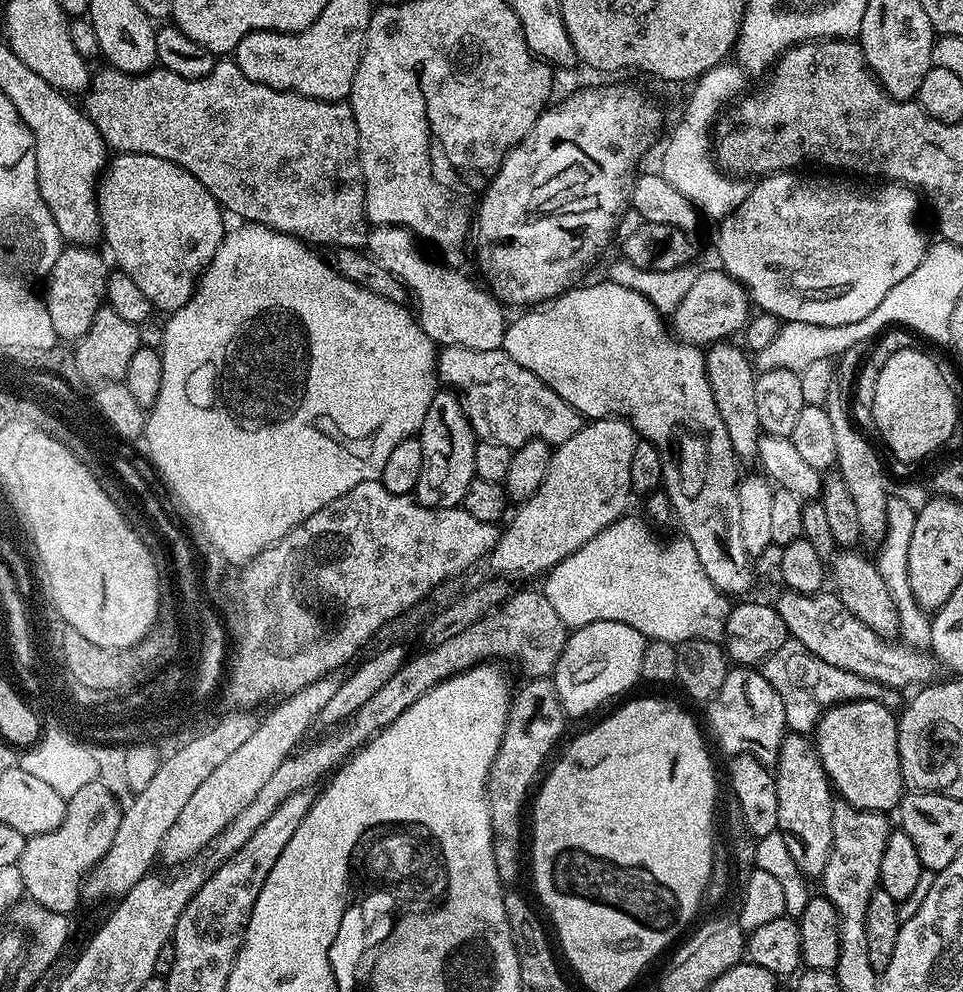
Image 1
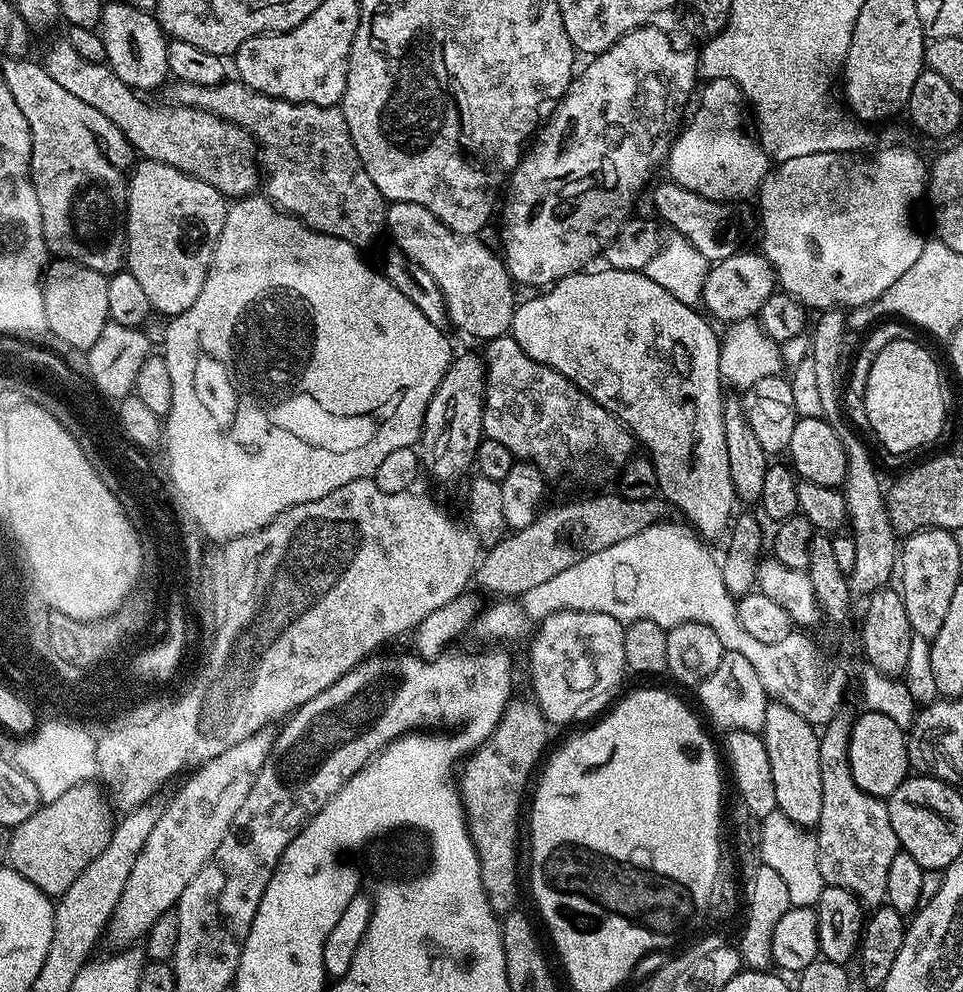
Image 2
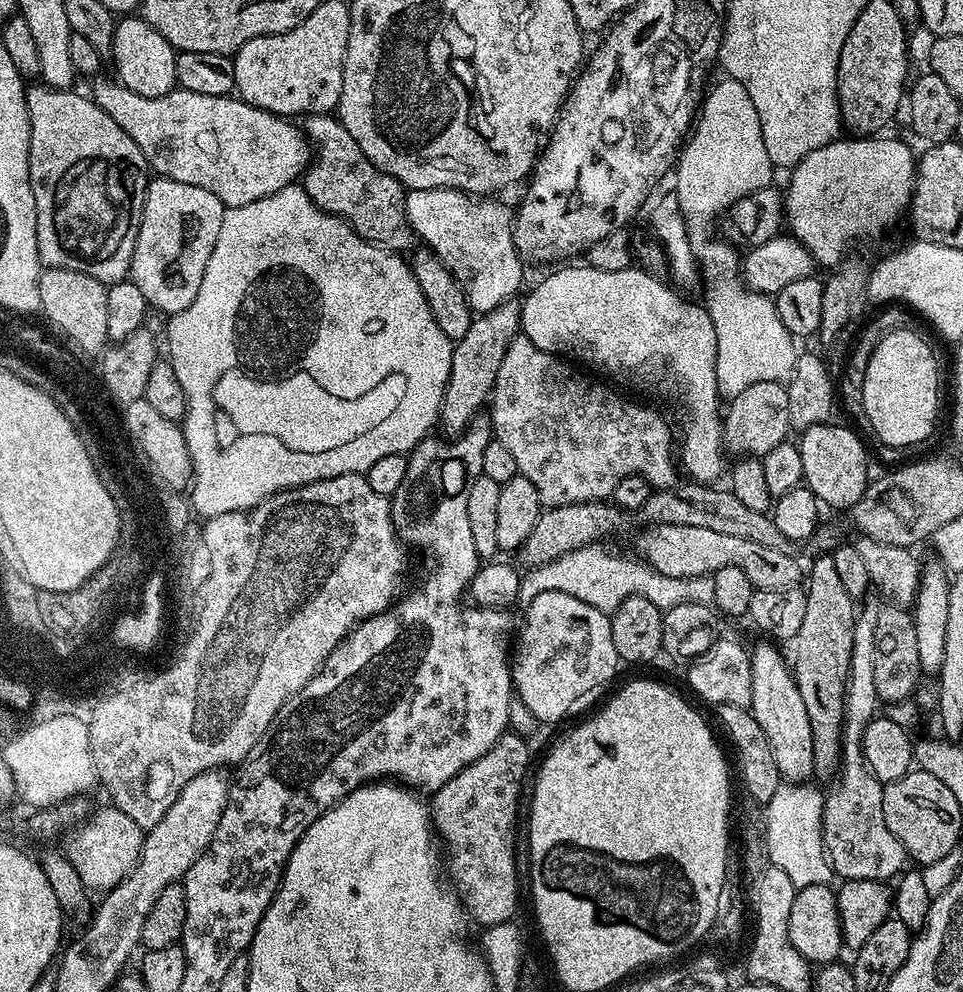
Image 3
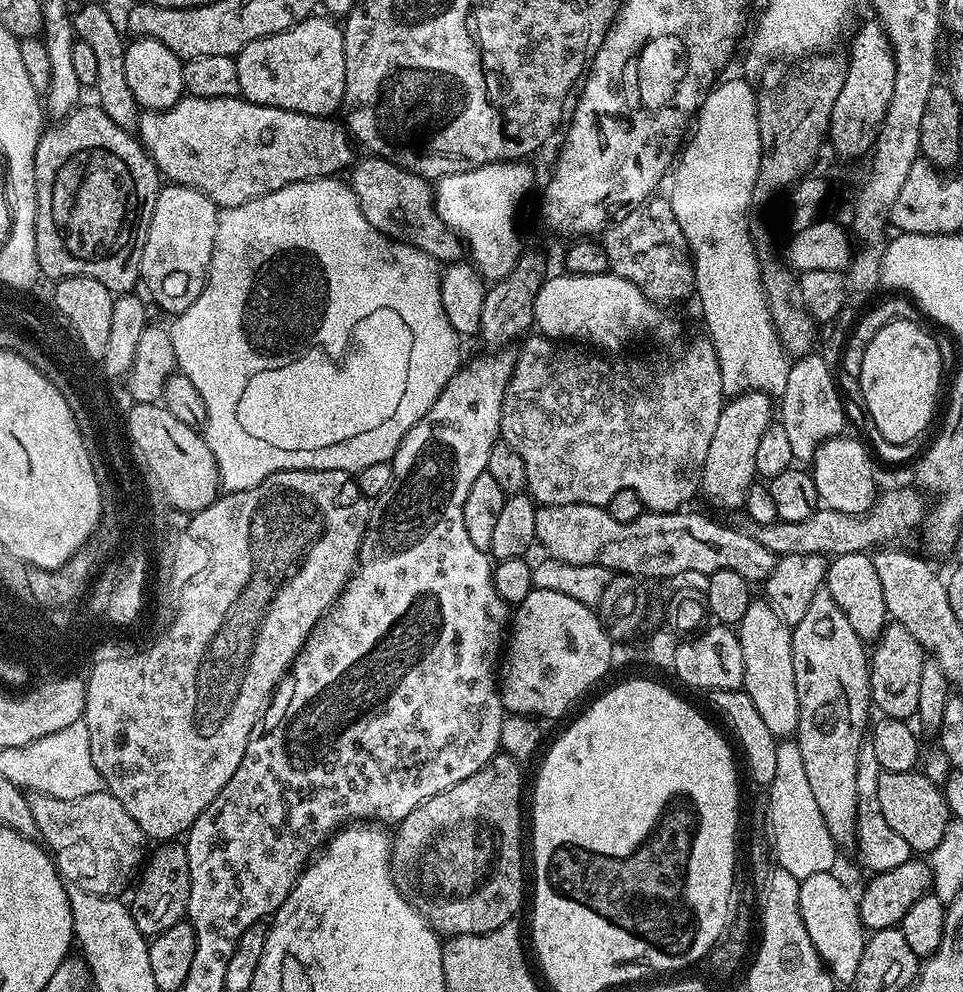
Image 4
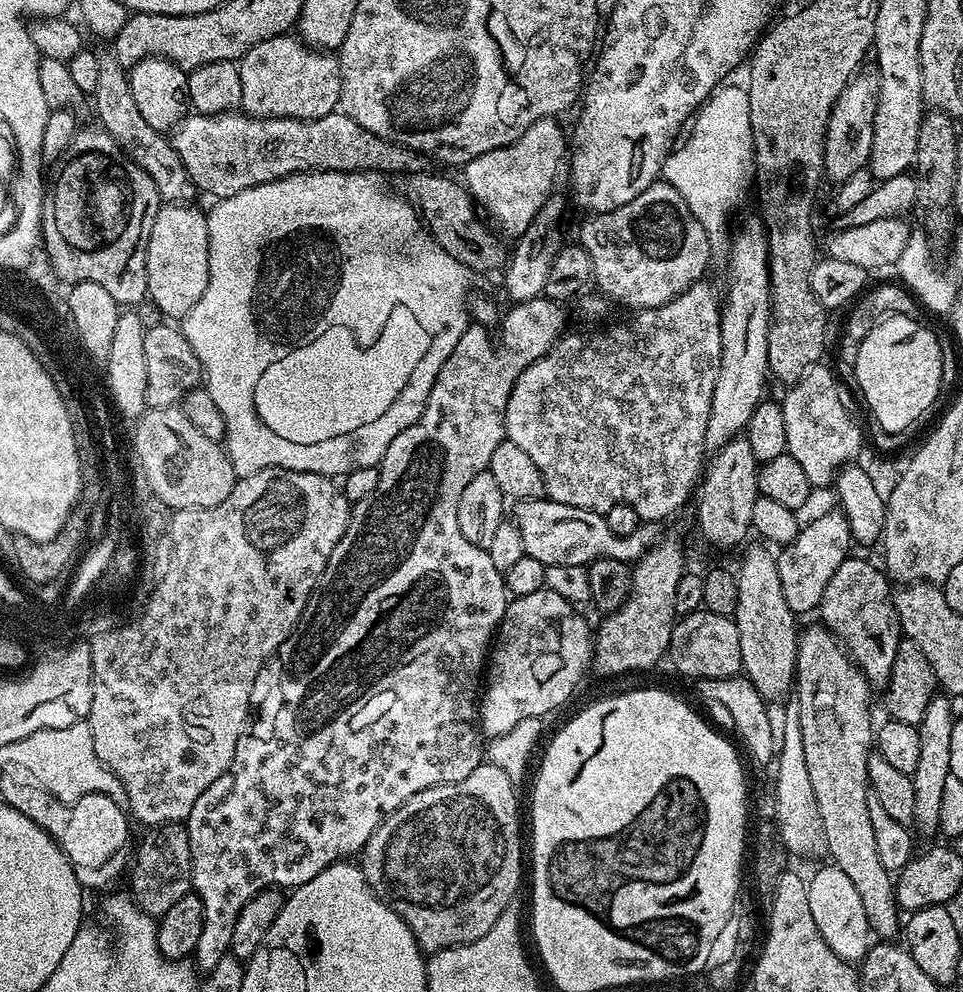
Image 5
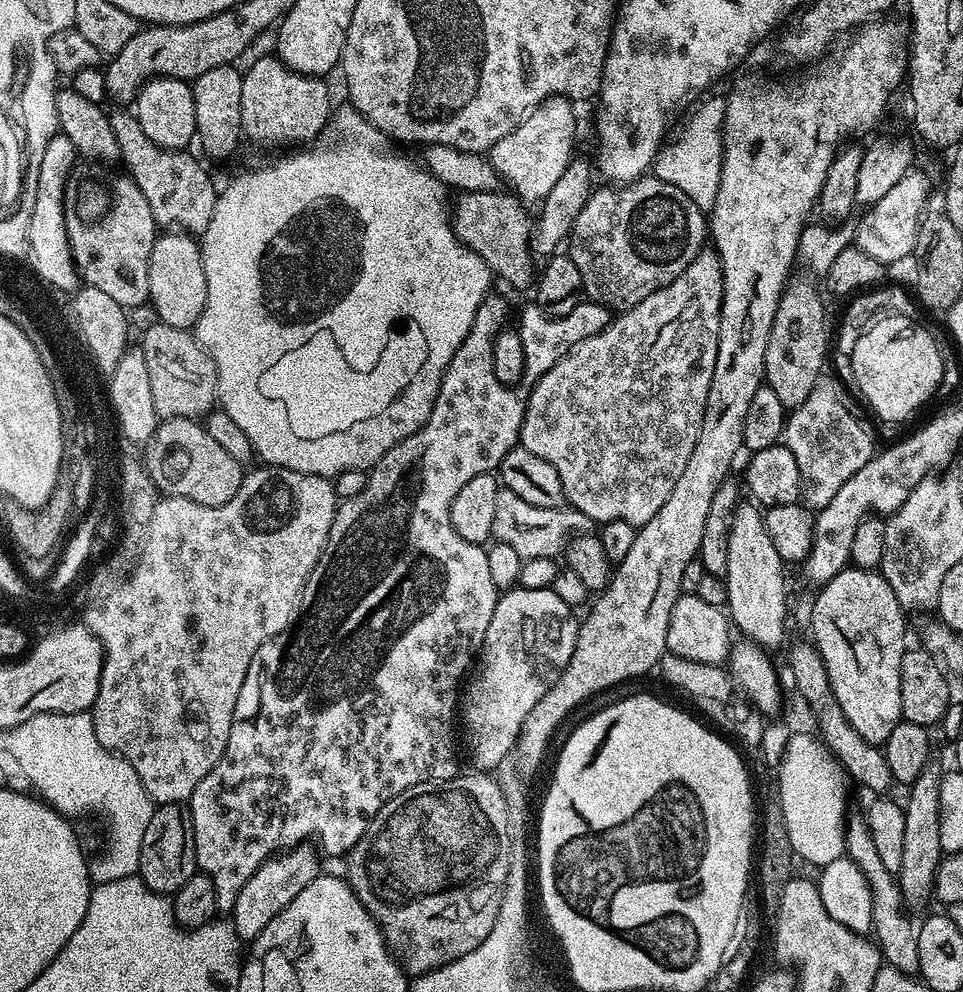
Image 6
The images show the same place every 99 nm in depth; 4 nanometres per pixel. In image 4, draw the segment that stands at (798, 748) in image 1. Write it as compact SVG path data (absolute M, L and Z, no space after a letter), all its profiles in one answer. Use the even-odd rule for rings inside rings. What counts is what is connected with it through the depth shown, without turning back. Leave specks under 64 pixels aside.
M756 598L740 620L738 635L742 646L742 662L746 662L743 691L750 694L770 734L778 738L791 737L799 720L798 686L794 686L792 628L784 624L778 614L774 614L767 600Z

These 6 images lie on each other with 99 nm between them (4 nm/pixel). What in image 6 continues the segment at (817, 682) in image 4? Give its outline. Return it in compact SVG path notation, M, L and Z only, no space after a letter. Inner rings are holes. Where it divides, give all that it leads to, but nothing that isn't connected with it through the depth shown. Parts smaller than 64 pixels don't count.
M851 819L847 823L845 853L866 874L868 885L871 888L872 901L874 902L872 932L881 950L881 957L889 967L902 970L908 975L915 975L919 971L915 929L904 916L906 912L897 879L879 859L878 850L875 849L874 840L870 836L867 823L863 819Z

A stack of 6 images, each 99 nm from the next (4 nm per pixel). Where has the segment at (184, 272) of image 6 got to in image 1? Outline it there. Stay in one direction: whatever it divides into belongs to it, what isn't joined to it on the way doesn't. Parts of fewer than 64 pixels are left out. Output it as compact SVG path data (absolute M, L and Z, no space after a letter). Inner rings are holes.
M137 152L120 154L115 159L105 167L96 189L96 210L100 214L103 243L108 243L116 259L115 267L134 278L134 283L146 298L150 298L157 313L177 312L196 291L200 277L225 238L221 206L194 174L174 162Z

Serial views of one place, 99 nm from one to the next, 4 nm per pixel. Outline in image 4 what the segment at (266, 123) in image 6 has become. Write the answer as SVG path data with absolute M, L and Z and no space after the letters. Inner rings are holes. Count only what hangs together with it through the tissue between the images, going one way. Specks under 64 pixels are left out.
M313 14L290 26L290 30L258 38L234 59L238 66L240 96L252 104L327 117L343 105L346 90L344 30L331 15Z

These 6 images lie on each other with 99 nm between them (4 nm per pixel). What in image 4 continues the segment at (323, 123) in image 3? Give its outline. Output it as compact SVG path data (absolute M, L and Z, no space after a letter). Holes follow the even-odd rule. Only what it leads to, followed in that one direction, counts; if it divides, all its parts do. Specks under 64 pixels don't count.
M371 154L357 159L350 169L350 187L360 200L360 209L370 222L384 236L394 240L403 240L430 254L437 262L456 262L462 256L462 241L456 233L450 231L446 222L436 212L434 188L423 176L400 168L394 162L381 160Z

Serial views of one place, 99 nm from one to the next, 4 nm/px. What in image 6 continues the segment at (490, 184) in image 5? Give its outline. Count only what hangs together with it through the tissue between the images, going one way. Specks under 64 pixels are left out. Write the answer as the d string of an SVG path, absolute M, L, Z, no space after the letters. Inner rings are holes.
M545 96L535 108L521 119L516 127L510 130L510 134L506 134L506 138L502 138L490 150L490 159L496 167L496 173L507 183L509 180L510 183L517 184L514 192L520 200L524 202L543 201L544 196L550 194L554 182L558 182L562 170L566 170L569 161L574 158L572 143L576 140L576 116L572 113L572 108L574 108L573 101L566 96Z

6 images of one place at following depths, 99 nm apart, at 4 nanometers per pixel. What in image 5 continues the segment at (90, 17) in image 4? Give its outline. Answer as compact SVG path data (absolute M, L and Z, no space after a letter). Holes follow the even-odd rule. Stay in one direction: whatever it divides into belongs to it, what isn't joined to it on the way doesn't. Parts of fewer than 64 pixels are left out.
M111 54L100 56L100 61L98 62L98 86L94 86L90 96L91 99L96 99L96 116L100 119L97 120L99 127L108 132L110 138L116 140L116 144L124 151L124 155L129 160L133 160L142 170L146 170L146 174L150 174L161 201L188 202L193 199L192 195L197 195L198 189L192 183L190 174L186 174L186 166L182 166L182 158L178 158L171 139L165 133L154 130L154 126L147 124L146 118L142 118L142 114L138 114L138 106L134 103L134 94L130 90L128 72L118 63L115 56Z

